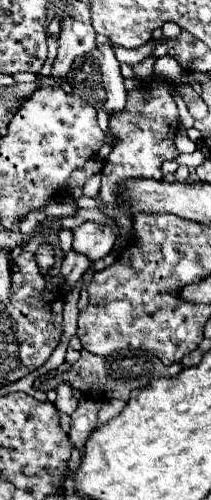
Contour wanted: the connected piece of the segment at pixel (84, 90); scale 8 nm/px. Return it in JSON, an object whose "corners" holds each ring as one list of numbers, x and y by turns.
{"corners":[[110,43,96,45,90,53,76,57,74,65,66,77,66,81,72,85,74,93,80,95,86,103,90,103,96,109,104,109,106,113,114,113,124,109,126,105,126,89,124,89,124,77,120,75,120,63,114,55,114,47]]}

